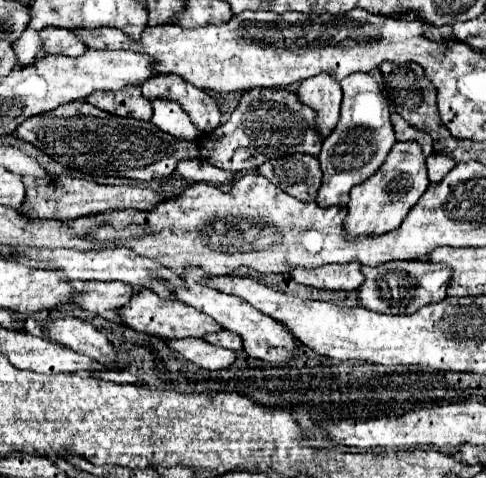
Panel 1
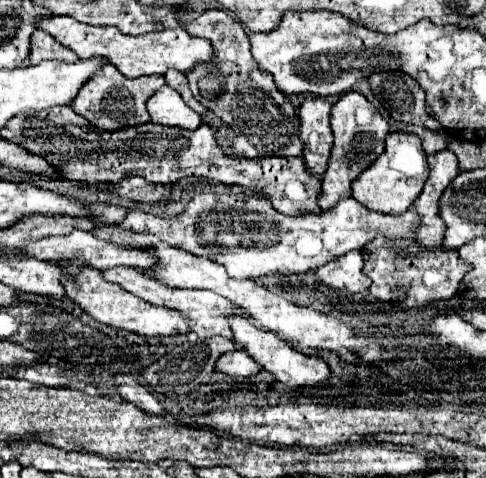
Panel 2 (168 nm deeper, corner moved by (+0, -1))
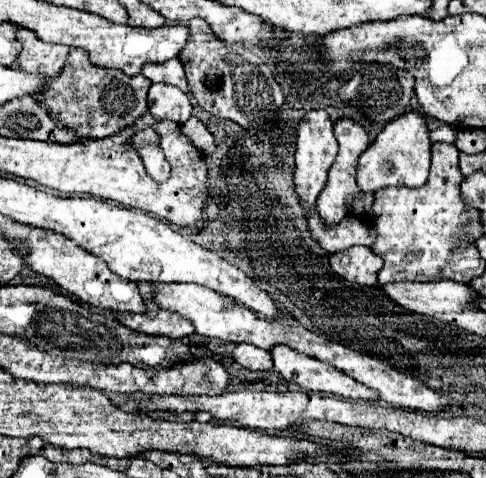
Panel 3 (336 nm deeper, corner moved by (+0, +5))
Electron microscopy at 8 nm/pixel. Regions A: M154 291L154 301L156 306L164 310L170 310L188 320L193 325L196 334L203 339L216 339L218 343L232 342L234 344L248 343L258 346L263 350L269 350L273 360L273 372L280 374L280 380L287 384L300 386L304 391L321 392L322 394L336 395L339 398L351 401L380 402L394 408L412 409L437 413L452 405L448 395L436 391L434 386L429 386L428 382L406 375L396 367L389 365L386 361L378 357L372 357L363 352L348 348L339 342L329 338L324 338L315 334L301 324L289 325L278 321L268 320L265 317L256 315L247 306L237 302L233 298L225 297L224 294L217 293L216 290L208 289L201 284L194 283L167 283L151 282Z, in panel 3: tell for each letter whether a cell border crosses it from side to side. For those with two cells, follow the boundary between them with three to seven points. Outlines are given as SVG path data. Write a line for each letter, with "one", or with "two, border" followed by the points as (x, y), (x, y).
A: two, border (269, 350), (274, 345), (285, 344), (325, 361), (370, 387), (378, 401)

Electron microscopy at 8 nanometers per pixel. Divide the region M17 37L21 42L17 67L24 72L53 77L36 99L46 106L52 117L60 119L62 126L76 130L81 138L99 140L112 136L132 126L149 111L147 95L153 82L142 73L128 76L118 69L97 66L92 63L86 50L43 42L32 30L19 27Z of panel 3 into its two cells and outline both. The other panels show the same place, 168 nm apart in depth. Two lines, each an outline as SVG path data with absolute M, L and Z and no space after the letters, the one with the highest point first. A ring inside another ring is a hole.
M19 27L18 40L21 52L16 65L24 72L40 73L45 77L55 77L64 68L70 53L70 47L43 42L32 30Z
M70 47L64 68L60 74L53 77L52 82L45 87L41 96L36 96L36 99L46 106L52 117L60 119L62 126L76 130L83 139L99 140L132 126L137 119L144 117L144 114L149 111L147 95L151 84L153 82L145 78L142 73L137 76L128 76L118 69L97 66L92 63L86 50Z

